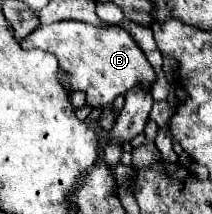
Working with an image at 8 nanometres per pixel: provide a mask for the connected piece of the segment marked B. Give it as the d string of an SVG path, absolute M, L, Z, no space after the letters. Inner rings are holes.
M58 21L58 23L46 25L46 27L38 27L28 39L24 39L22 47L24 49L36 47L36 49L42 49L42 51L56 55L60 69L64 71L62 85L68 91L82 91L86 95L86 105L90 105L92 109L108 107L118 95L124 95L132 87L142 87L142 91L150 91L152 85L156 83L156 73L154 73L152 65L148 63L148 59L144 57L144 53L140 51L140 47L136 45L136 41L124 29L120 29L116 25L92 27L92 25L82 21Z

